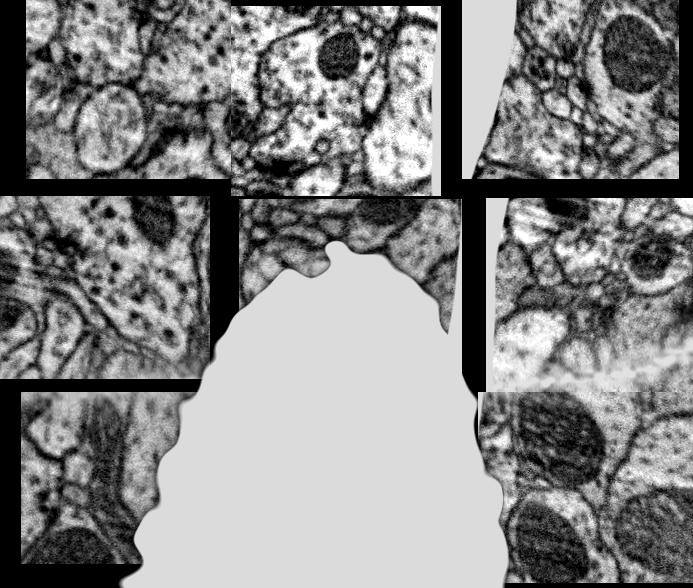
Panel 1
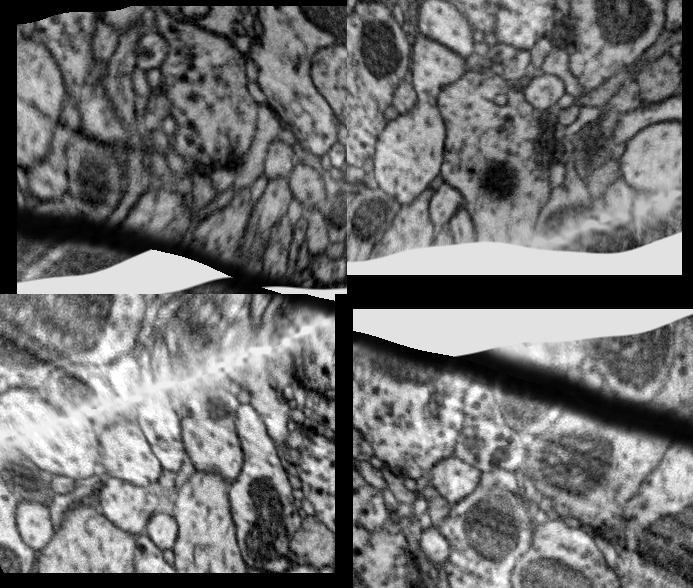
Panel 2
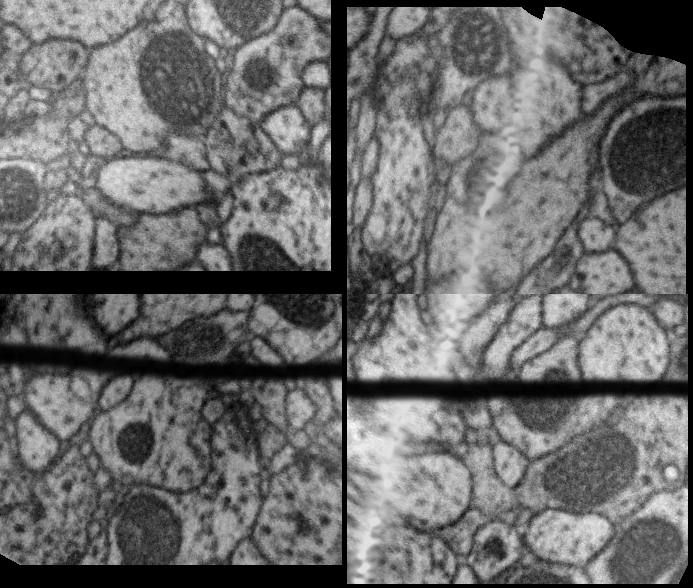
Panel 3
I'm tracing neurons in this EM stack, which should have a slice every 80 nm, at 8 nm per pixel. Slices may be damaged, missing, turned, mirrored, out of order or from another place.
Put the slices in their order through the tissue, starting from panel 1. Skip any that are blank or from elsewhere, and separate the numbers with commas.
1, 3, 2

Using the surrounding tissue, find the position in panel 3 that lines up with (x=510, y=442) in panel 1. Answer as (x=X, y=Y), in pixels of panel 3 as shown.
(x=230, y=105)

